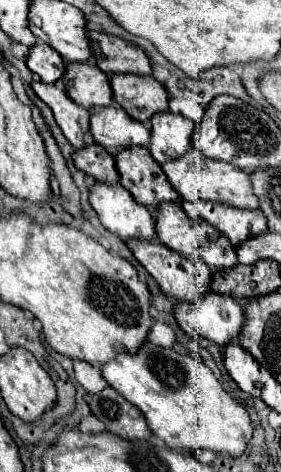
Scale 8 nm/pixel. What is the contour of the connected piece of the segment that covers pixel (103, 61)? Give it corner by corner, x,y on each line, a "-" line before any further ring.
88,32
88,34
90,34
92,52
96,56
96,64
108,76
112,74
150,76
152,74
150,60
140,48
116,36
98,34
98,32

